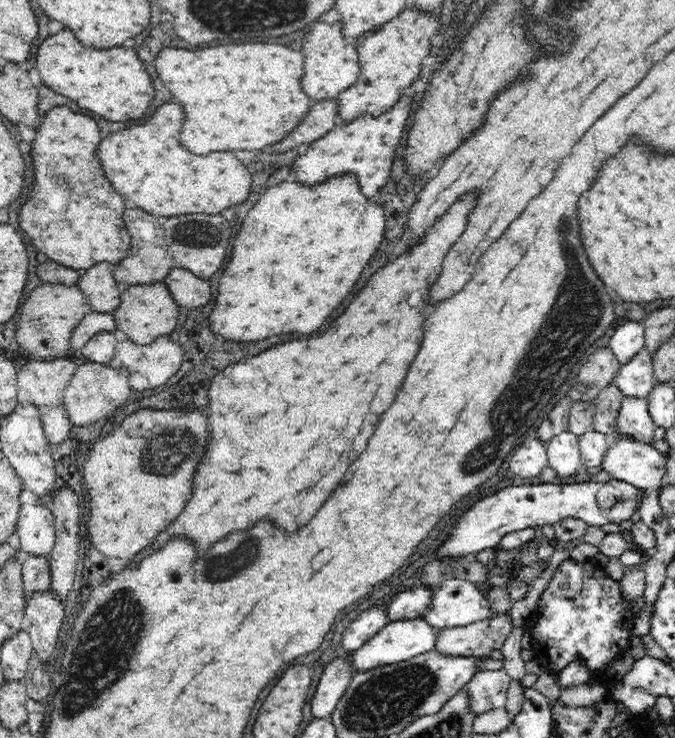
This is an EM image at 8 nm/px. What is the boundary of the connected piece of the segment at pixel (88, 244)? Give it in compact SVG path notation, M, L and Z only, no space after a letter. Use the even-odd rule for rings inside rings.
M66 105L52 107L37 124L34 144L31 150L34 164L34 184L28 202L20 210L20 228L30 238L32 246L60 262L68 268L76 270L92 268L98 262L110 262L114 267L122 262L130 248L130 236L124 226L124 198L110 188L106 176L102 176L102 168L98 168L98 160L94 160L94 148L98 148L100 126L84 114L73 112Z

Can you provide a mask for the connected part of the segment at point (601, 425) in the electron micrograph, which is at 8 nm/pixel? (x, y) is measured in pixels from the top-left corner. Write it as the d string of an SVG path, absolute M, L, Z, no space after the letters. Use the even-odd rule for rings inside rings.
M614 383L609 384L598 393L594 400L596 404L592 422L594 431L602 434L615 432L617 417L624 397L625 395Z

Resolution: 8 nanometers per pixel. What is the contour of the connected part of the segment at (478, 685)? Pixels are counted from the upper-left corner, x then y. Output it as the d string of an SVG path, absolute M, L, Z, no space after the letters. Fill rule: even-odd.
M504 668L476 672L466 685L470 696L470 709L479 715L494 708L505 708L510 677Z

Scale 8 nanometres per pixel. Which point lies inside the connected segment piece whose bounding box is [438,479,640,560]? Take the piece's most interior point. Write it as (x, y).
(597, 503)

